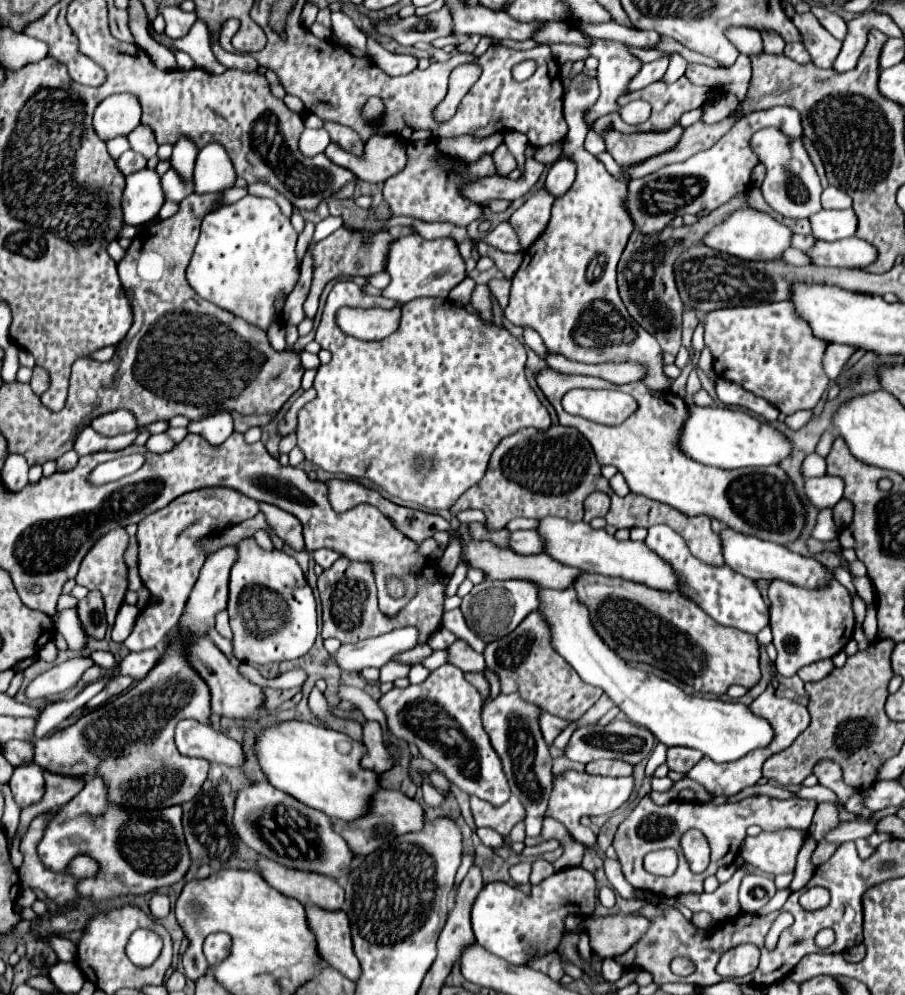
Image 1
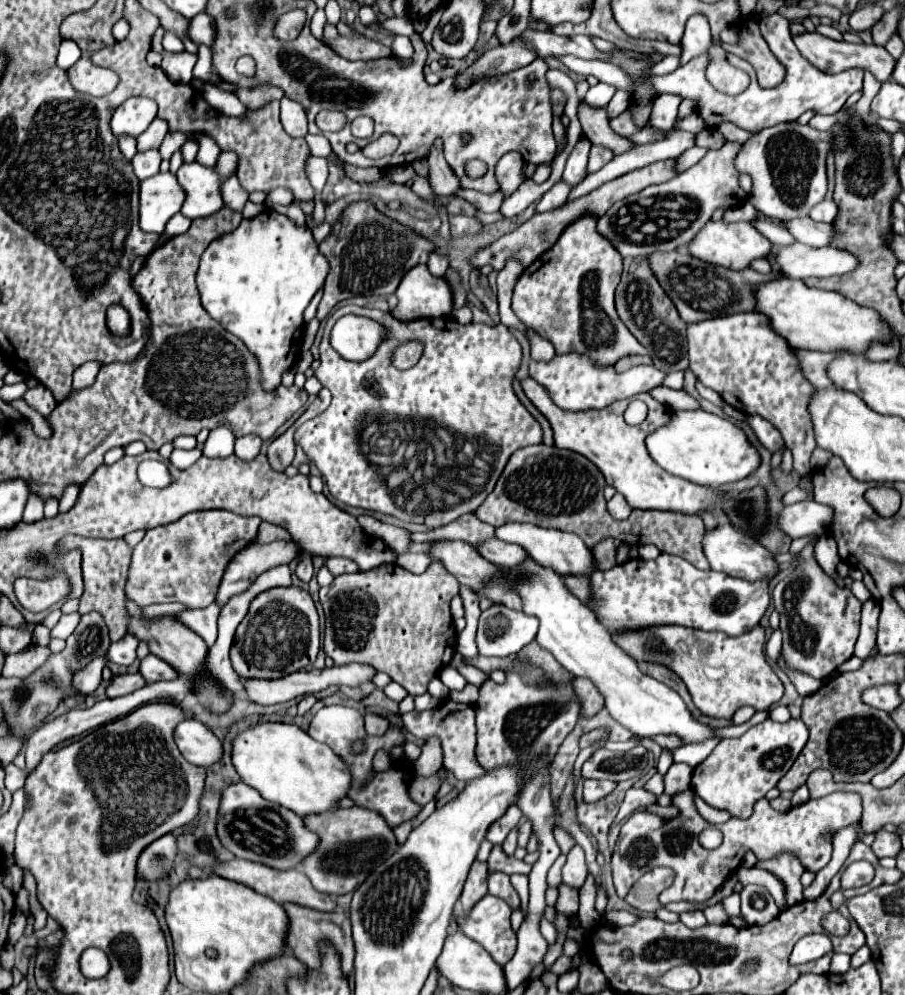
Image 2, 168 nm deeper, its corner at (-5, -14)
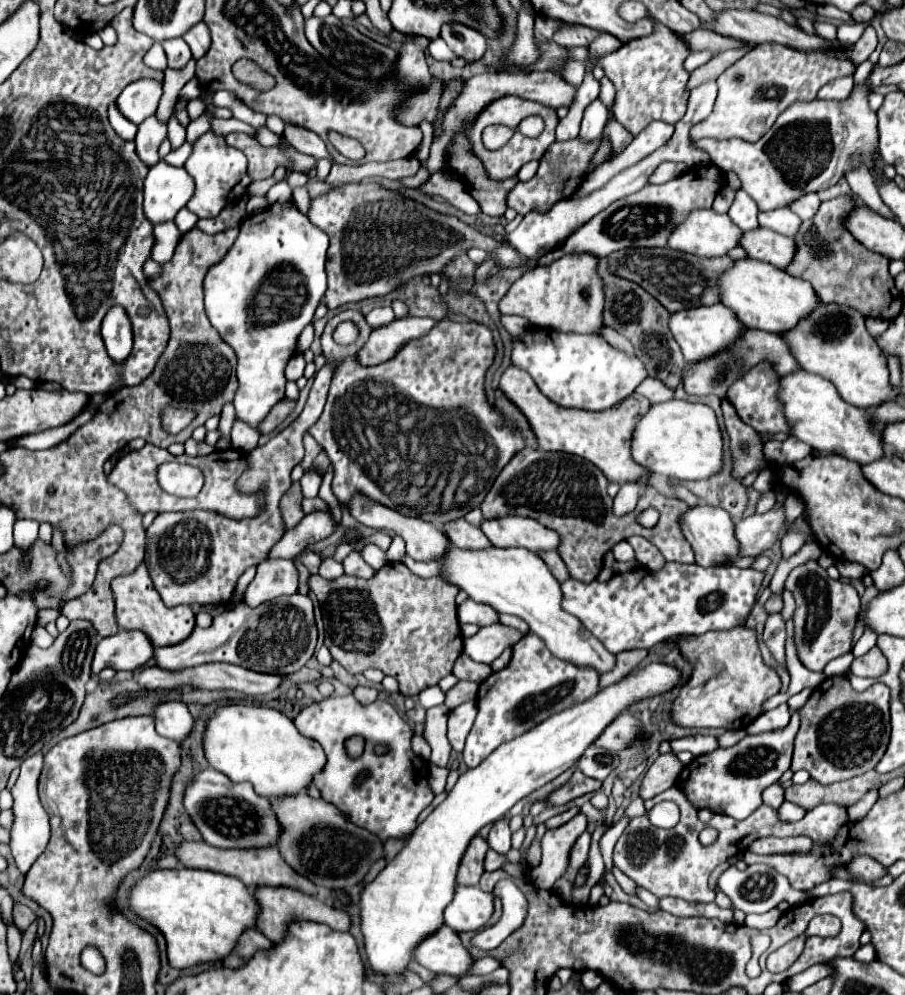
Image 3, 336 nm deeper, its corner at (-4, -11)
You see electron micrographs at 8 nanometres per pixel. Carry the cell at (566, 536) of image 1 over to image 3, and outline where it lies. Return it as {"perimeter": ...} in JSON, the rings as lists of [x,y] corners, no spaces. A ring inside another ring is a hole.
{"perimeter":[[[497,517],[485,519],[481,523],[481,531],[495,547],[525,547],[533,553],[557,549],[559,535],[535,519],[529,517]]]}

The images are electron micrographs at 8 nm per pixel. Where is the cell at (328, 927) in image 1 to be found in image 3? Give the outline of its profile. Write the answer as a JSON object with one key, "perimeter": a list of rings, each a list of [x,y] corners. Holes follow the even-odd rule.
{"perimeter":[[[255,887],[253,897],[257,899],[257,905],[259,905],[255,927],[273,943],[279,943],[283,939],[285,927],[293,919],[307,919],[307,921],[315,921],[315,923],[325,923],[337,931],[349,931],[349,917],[347,917],[345,909],[325,905],[321,899],[307,895],[299,889],[293,889],[293,887]]]}

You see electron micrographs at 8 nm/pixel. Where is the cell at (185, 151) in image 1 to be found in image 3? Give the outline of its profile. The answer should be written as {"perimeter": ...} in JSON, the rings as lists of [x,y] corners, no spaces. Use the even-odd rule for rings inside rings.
{"perimeter":[[[205,111],[199,119],[191,121],[189,127],[187,127],[187,141],[189,141],[189,143],[195,143],[195,141],[201,137],[201,133],[209,131],[209,129],[211,129],[211,119],[213,119],[213,117],[215,117],[213,111]]]}

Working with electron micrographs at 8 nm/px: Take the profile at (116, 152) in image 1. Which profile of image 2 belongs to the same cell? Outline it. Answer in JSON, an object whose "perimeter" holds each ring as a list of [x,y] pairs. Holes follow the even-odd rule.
{"perimeter":[[[120,138],[120,150],[126,160],[132,160],[136,156],[136,140],[134,138]]]}

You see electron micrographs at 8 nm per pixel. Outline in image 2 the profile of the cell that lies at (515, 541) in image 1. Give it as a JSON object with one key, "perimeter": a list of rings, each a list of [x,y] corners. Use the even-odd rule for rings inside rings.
{"perimeter":[[[490,538],[484,544],[480,544],[478,552],[486,560],[490,560],[492,564],[496,564],[496,566],[508,566],[508,568],[510,566],[520,566],[520,564],[524,564],[530,558],[528,552],[522,546],[510,544],[510,542],[502,542],[498,538]]]}

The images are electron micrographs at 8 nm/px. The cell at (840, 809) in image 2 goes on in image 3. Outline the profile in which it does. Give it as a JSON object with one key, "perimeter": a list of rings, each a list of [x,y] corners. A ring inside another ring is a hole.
{"perimeter":[[[671,787],[657,797],[645,801],[645,811],[649,811],[655,803],[659,801],[677,801],[681,809],[681,821],[673,829],[657,829],[649,823],[647,815],[633,817],[629,825],[625,827],[623,835],[619,837],[613,853],[613,863],[627,875],[631,877],[637,885],[649,889],[657,897],[679,897],[685,901],[701,901],[709,903],[715,899],[715,891],[707,885],[707,879],[711,871],[727,861],[731,855],[737,855],[743,847],[747,849],[755,839],[759,837],[789,837],[789,835],[805,835],[811,837],[813,841],[829,841],[837,835],[839,827],[847,823],[847,809],[843,805],[835,803],[823,803],[817,805],[815,809],[807,811],[807,815],[797,821],[797,823],[781,823],[777,819],[777,811],[761,805],[755,813],[751,813],[745,821],[737,821],[727,815],[717,815],[717,839],[711,845],[701,845],[699,843],[699,833],[707,825],[699,821],[695,807],[689,807],[689,801],[685,801],[685,795],[681,795],[679,787]]]}

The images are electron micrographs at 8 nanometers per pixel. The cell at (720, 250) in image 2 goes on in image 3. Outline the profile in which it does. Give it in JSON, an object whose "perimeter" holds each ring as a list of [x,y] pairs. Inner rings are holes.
{"perimeter":[[[695,209],[689,213],[689,217],[683,223],[679,223],[673,229],[667,245],[671,249],[701,255],[701,257],[717,257],[717,255],[727,255],[729,249],[739,245],[737,235],[741,235],[741,229],[735,223],[731,223],[727,215],[719,215],[713,209]]]}

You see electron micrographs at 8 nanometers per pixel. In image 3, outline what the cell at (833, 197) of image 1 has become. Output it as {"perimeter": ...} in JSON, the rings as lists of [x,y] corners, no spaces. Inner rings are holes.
{"perimeter":[[[807,193],[807,195],[791,201],[787,207],[789,207],[793,213],[797,213],[801,219],[811,219],[811,217],[815,215],[819,203],[821,203],[821,201],[819,201],[819,197],[817,197],[815,193]]]}

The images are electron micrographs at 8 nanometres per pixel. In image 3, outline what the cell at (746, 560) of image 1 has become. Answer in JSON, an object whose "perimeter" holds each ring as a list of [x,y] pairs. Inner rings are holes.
{"perimeter":[[[711,505],[689,507],[679,517],[679,527],[695,551],[695,563],[697,565],[713,567],[713,565],[723,565],[723,563],[733,559],[733,551],[737,551],[737,545],[733,543],[733,521],[725,509],[711,507]]]}

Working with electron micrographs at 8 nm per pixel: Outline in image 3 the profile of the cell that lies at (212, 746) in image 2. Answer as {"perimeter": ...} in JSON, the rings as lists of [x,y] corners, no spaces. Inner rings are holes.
{"perimeter":[[[181,701],[159,703],[153,709],[153,717],[155,717],[157,733],[173,739],[177,743],[181,739],[185,739],[185,735],[189,735],[189,731],[193,729],[193,717],[191,717],[187,705]]]}

